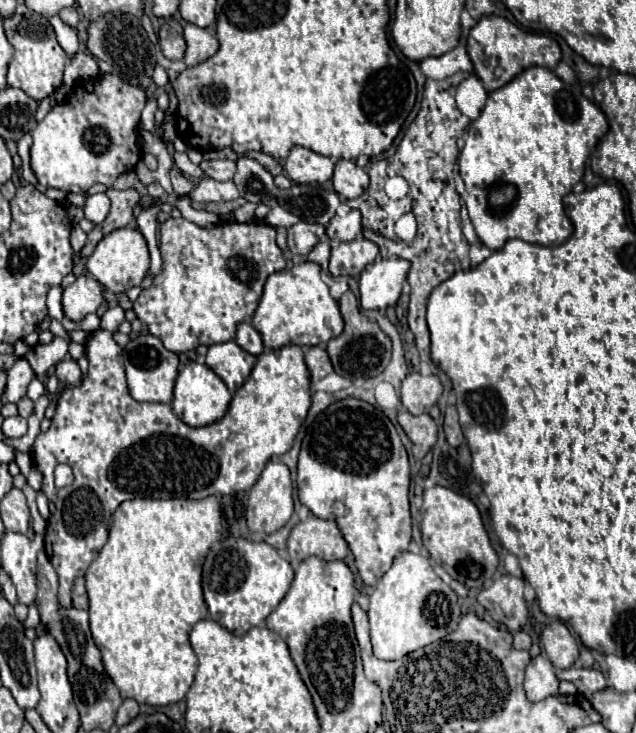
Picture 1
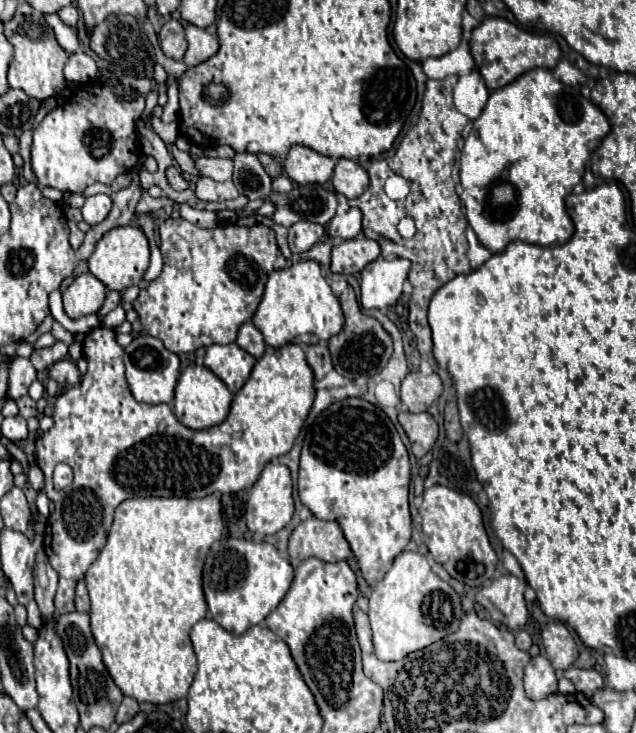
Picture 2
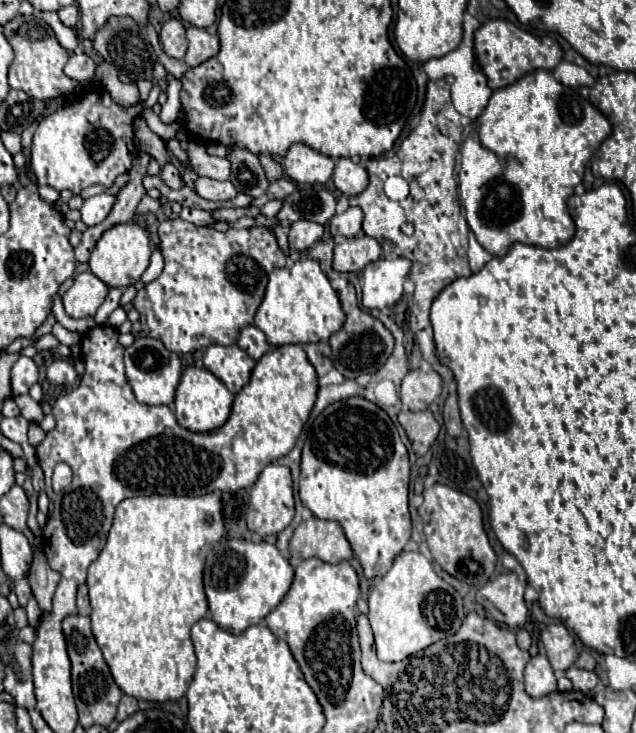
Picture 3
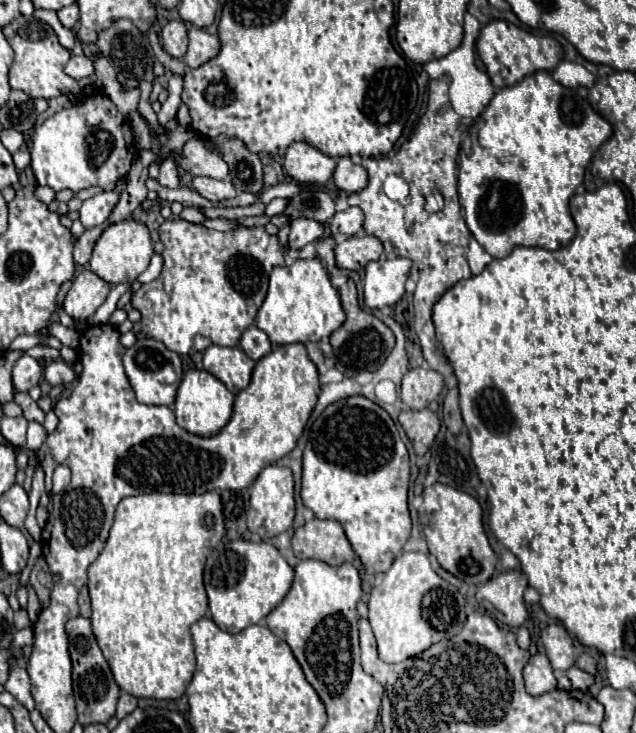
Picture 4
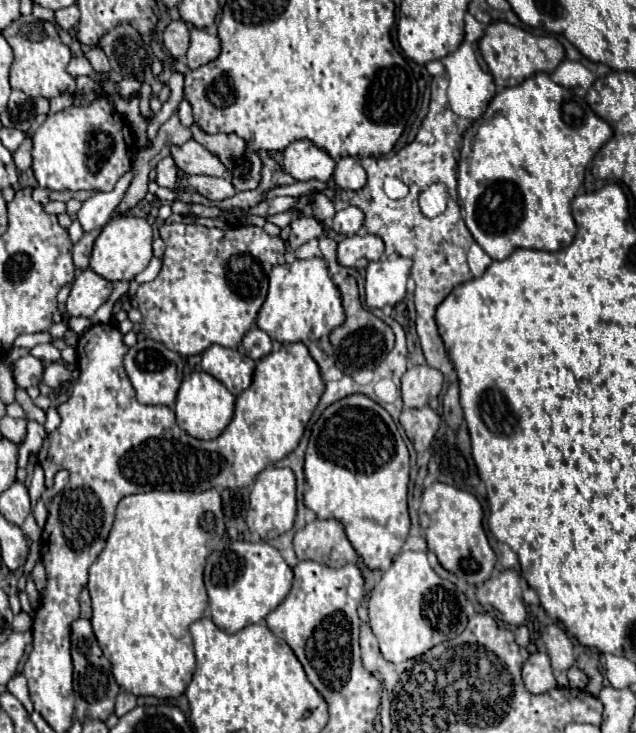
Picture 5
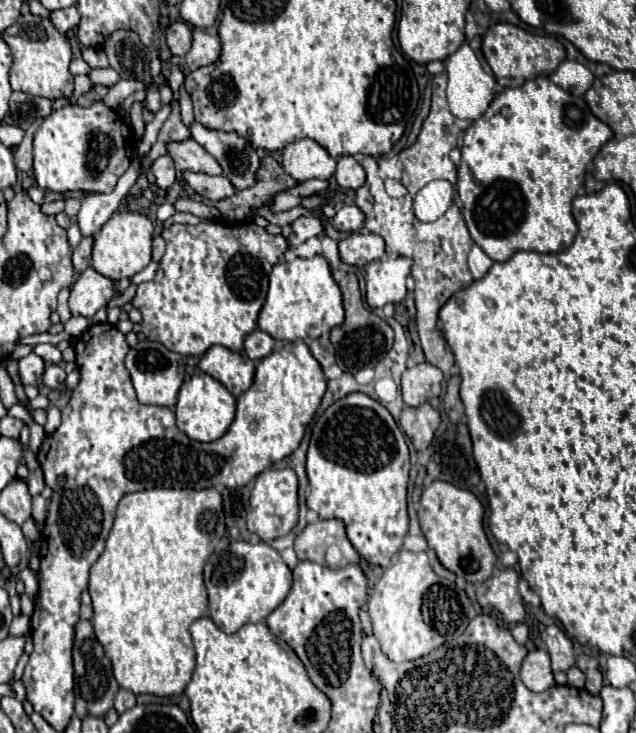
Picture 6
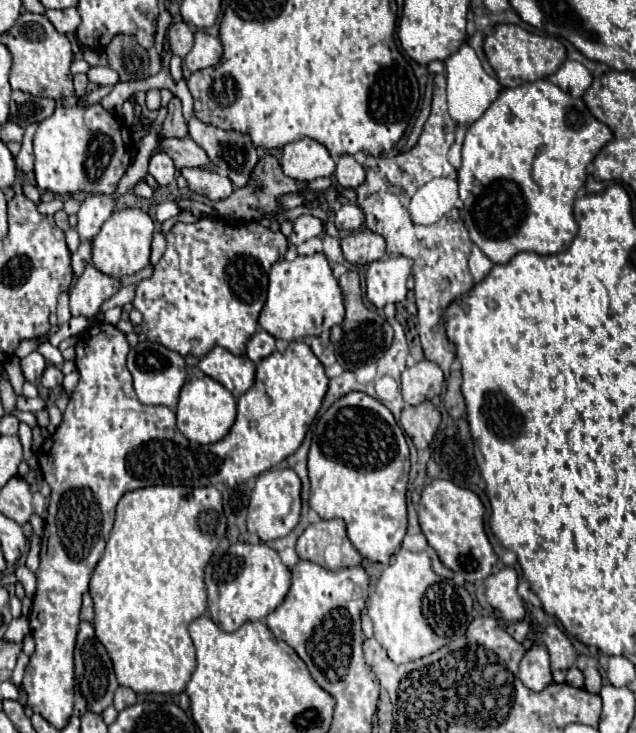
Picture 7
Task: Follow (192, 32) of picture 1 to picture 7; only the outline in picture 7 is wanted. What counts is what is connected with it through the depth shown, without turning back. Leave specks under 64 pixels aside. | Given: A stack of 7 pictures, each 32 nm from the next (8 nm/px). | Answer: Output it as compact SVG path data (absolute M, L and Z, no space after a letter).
M198 30L194 46L186 54L184 64L188 66L190 72L198 72L202 68L216 66L220 62L220 58L222 58L222 42L220 42L220 38Z

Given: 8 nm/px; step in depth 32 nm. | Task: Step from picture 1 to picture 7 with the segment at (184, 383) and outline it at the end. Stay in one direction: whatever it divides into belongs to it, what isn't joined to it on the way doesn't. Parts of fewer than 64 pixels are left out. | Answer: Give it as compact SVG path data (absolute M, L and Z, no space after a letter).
M204 376L184 384L176 414L178 414L178 428L190 442L214 444L230 432L236 420L236 400L220 382Z

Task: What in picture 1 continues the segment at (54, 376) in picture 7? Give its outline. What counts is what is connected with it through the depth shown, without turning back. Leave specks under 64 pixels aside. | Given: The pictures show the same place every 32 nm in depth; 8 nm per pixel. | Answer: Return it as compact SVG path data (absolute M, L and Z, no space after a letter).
M66 358L60 364L56 364L54 366L54 374L56 374L56 378L60 382L66 382L70 386L78 386L80 378L82 378L82 372L80 372L76 360L72 360L72 358Z

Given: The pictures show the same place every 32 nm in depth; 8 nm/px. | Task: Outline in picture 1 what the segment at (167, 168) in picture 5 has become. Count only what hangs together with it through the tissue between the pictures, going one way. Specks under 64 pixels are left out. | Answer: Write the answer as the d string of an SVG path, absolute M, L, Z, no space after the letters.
M178 168L170 170L170 182L172 182L172 188L174 188L176 194L188 194L194 188L192 182L186 180Z

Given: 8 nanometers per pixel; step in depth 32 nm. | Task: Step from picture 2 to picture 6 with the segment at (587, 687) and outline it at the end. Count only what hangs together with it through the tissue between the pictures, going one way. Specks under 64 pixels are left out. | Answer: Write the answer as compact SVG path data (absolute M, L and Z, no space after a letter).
M572 666L572 668L568 670L568 686L584 688L584 682L586 682L586 676L584 676L576 666Z

